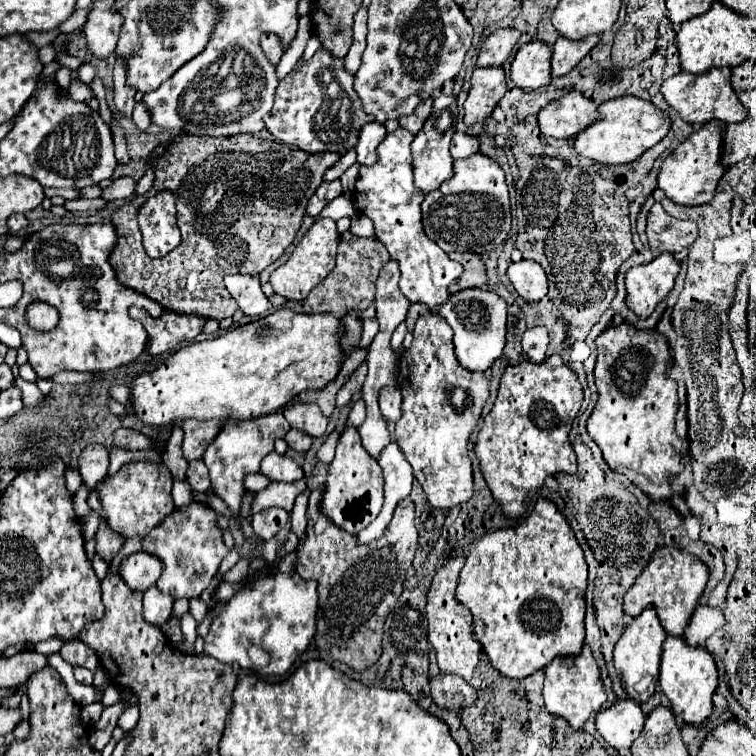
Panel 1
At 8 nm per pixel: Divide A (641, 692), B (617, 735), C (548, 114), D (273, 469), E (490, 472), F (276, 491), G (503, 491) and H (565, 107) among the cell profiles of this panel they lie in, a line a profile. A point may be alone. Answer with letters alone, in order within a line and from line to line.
A
B
C H
D
E G
F

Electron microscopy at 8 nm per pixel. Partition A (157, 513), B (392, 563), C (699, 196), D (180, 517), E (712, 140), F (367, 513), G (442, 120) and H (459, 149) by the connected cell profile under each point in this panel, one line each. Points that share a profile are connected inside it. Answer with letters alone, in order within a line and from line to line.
A
B
C E
D
F
G
H

